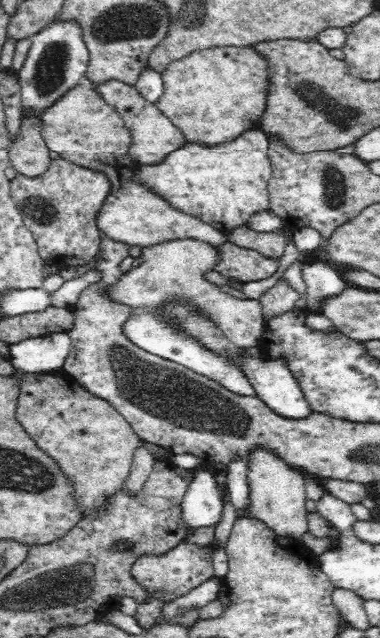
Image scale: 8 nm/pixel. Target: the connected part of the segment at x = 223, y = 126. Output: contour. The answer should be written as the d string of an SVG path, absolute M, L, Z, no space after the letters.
M223 45L193 51L169 63L159 79L165 90L155 105L183 131L189 143L213 147L234 140L245 131L258 128L267 107L268 61L254 50L254 45Z

